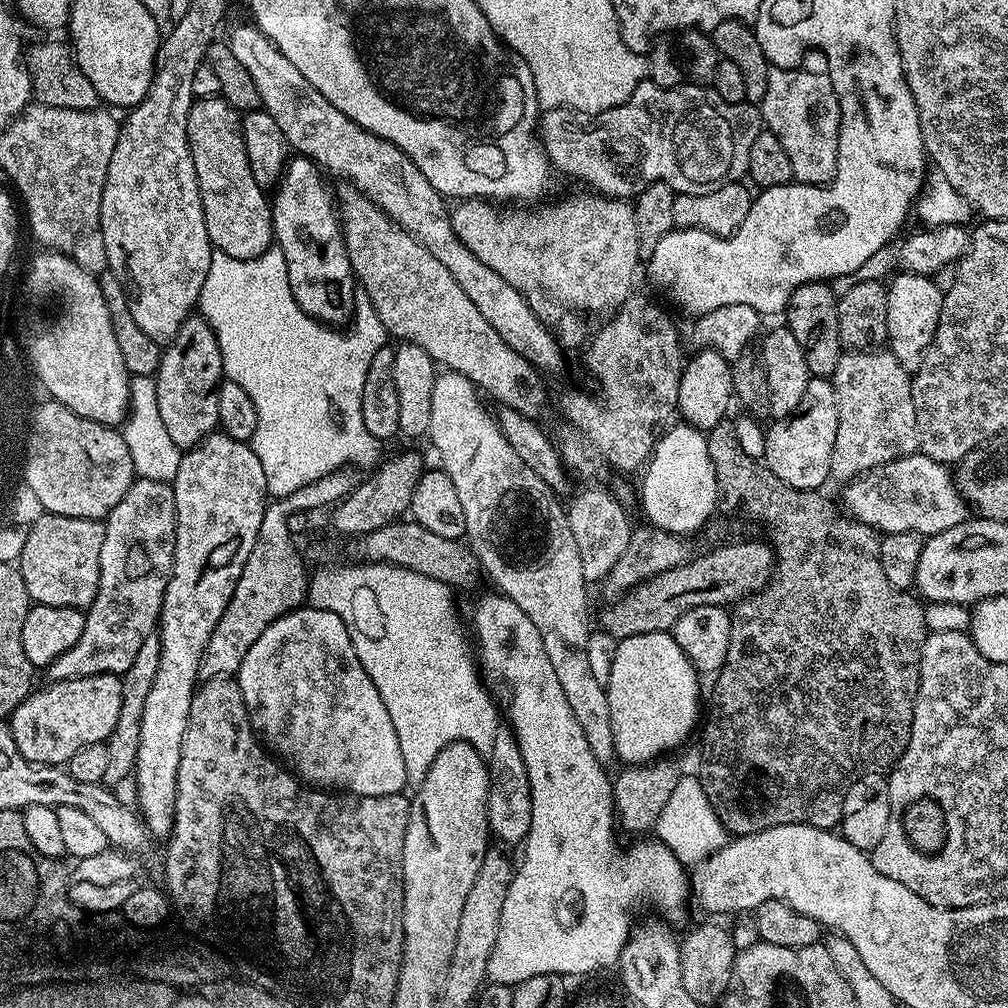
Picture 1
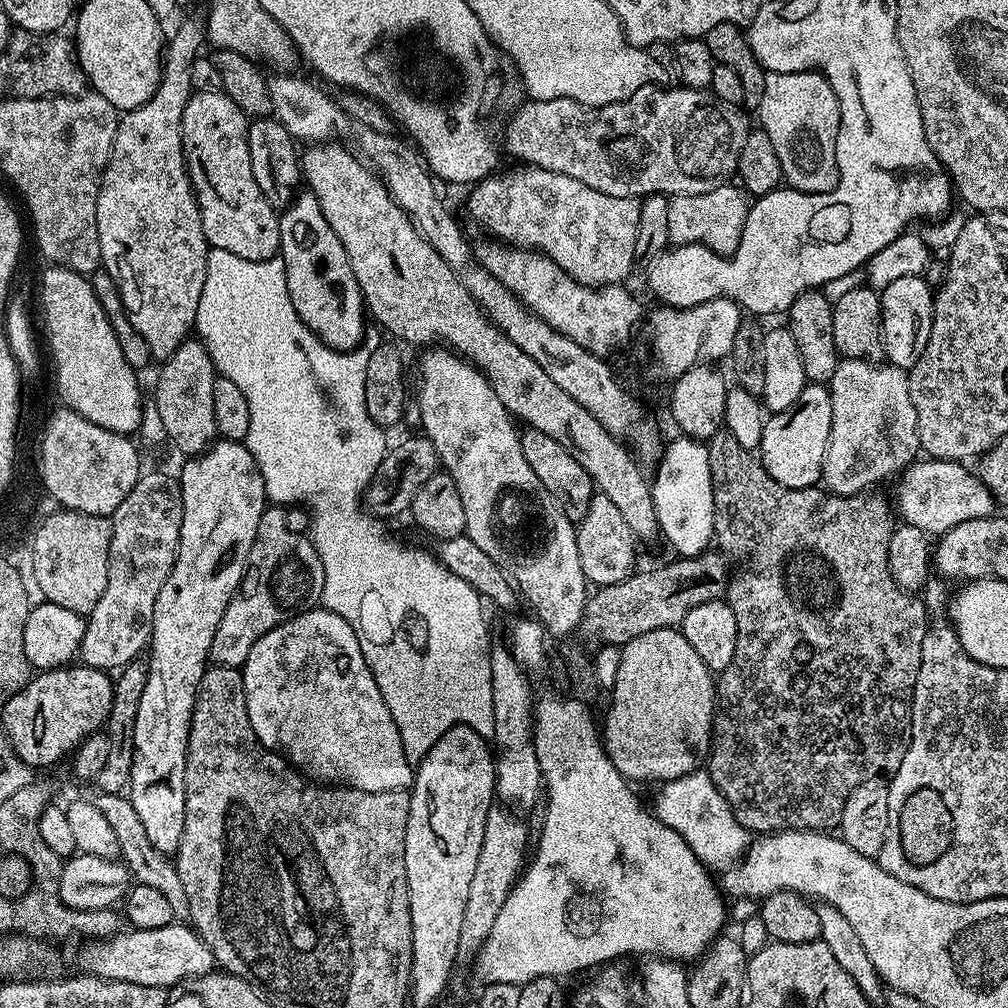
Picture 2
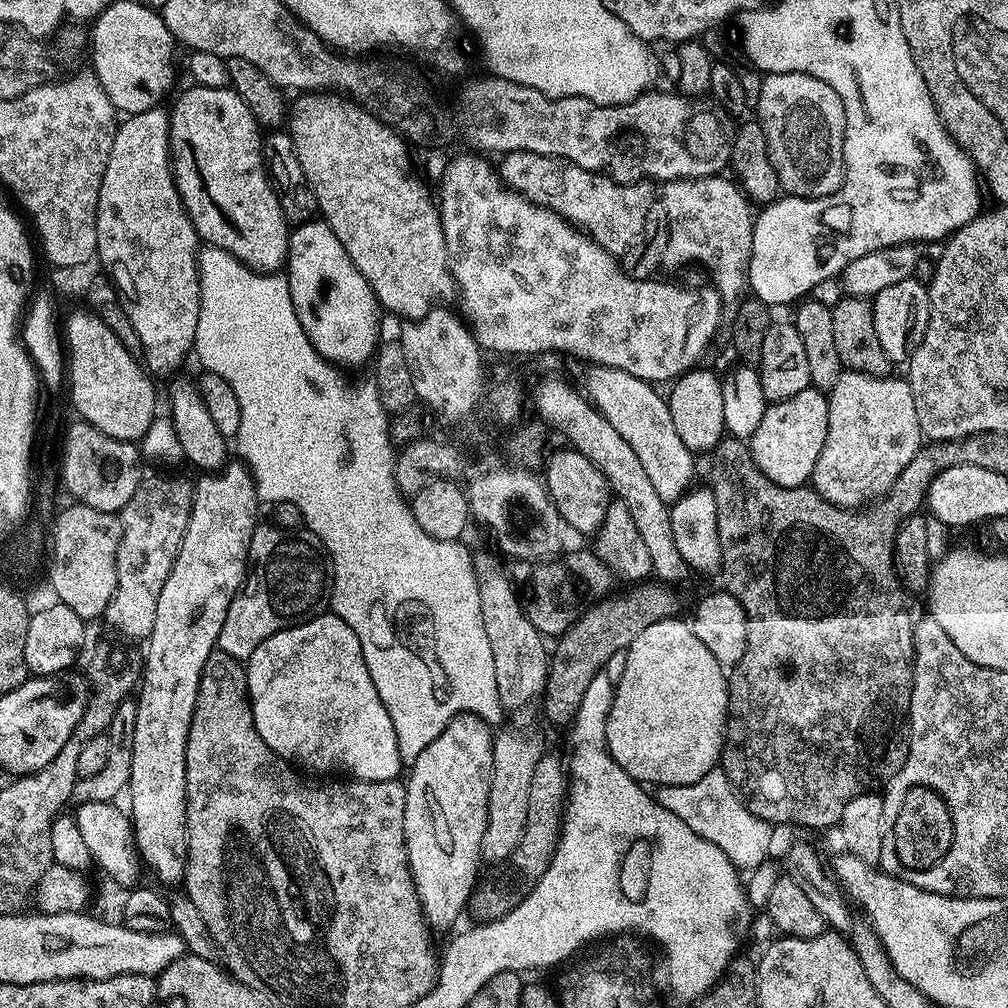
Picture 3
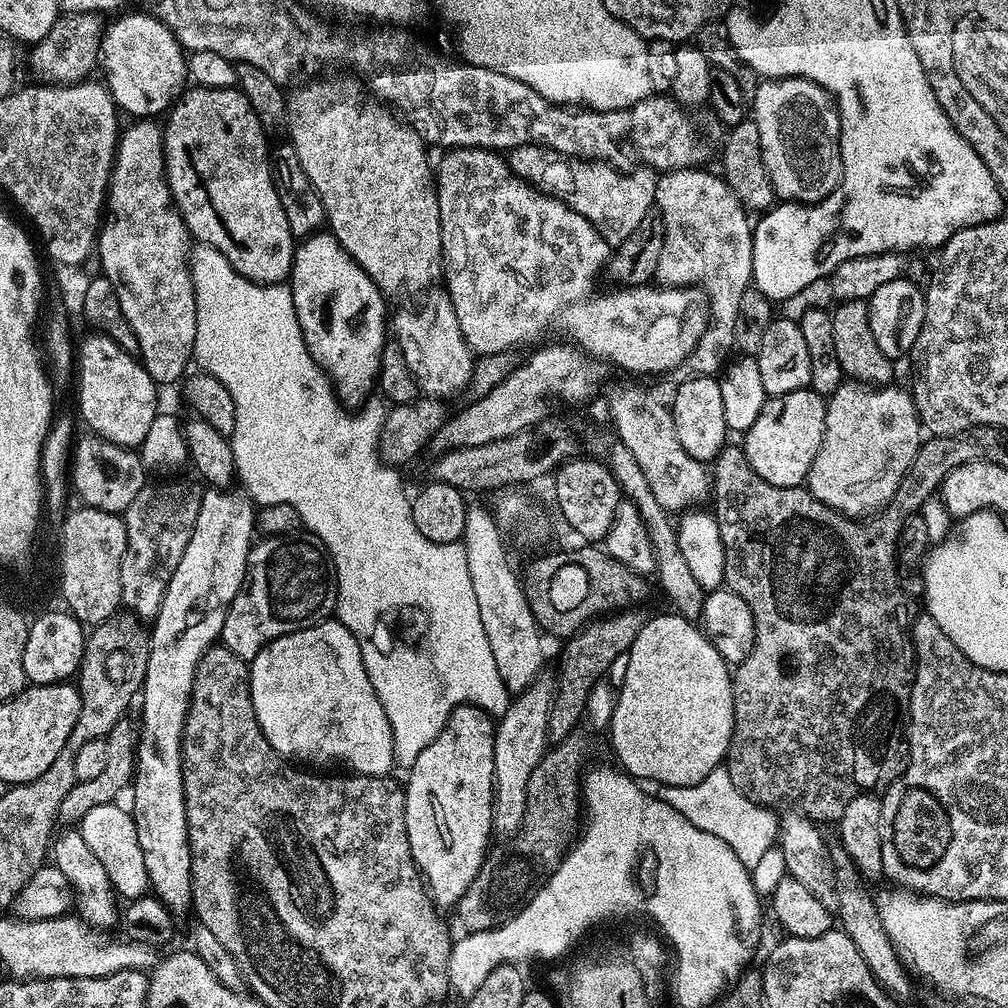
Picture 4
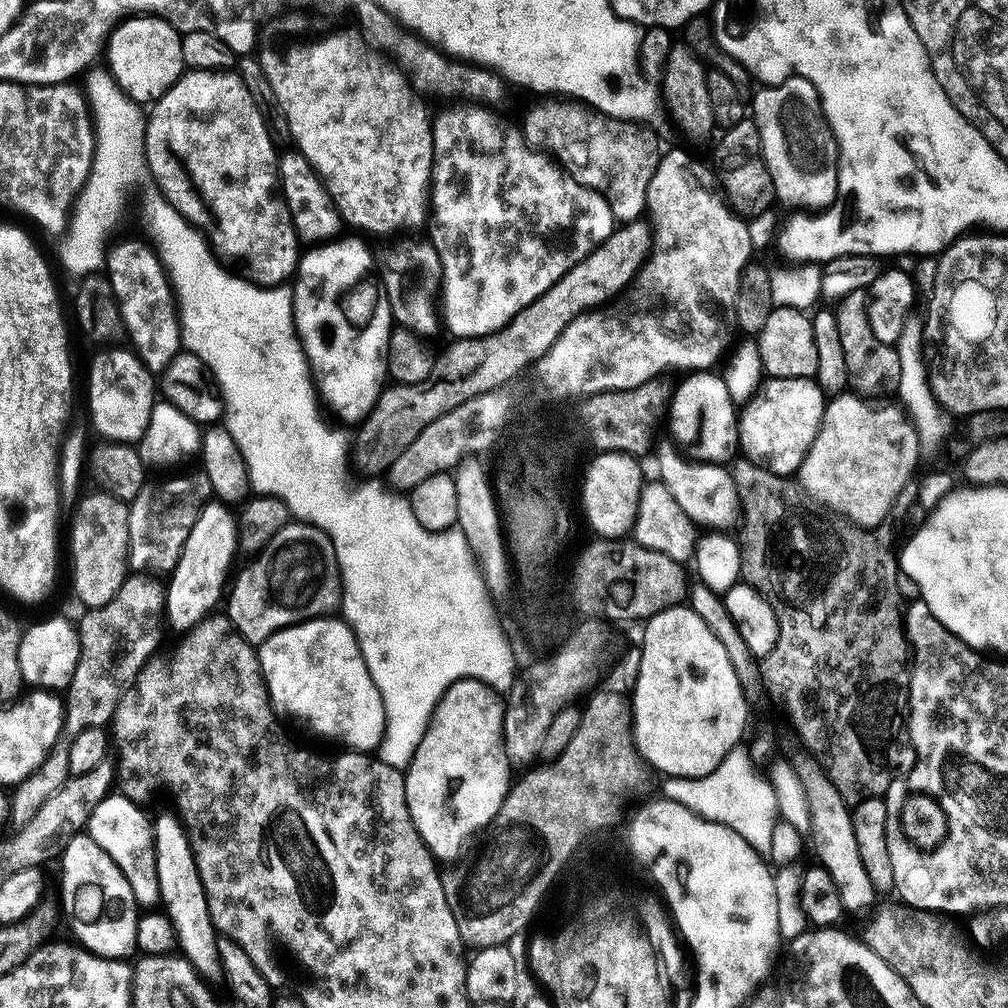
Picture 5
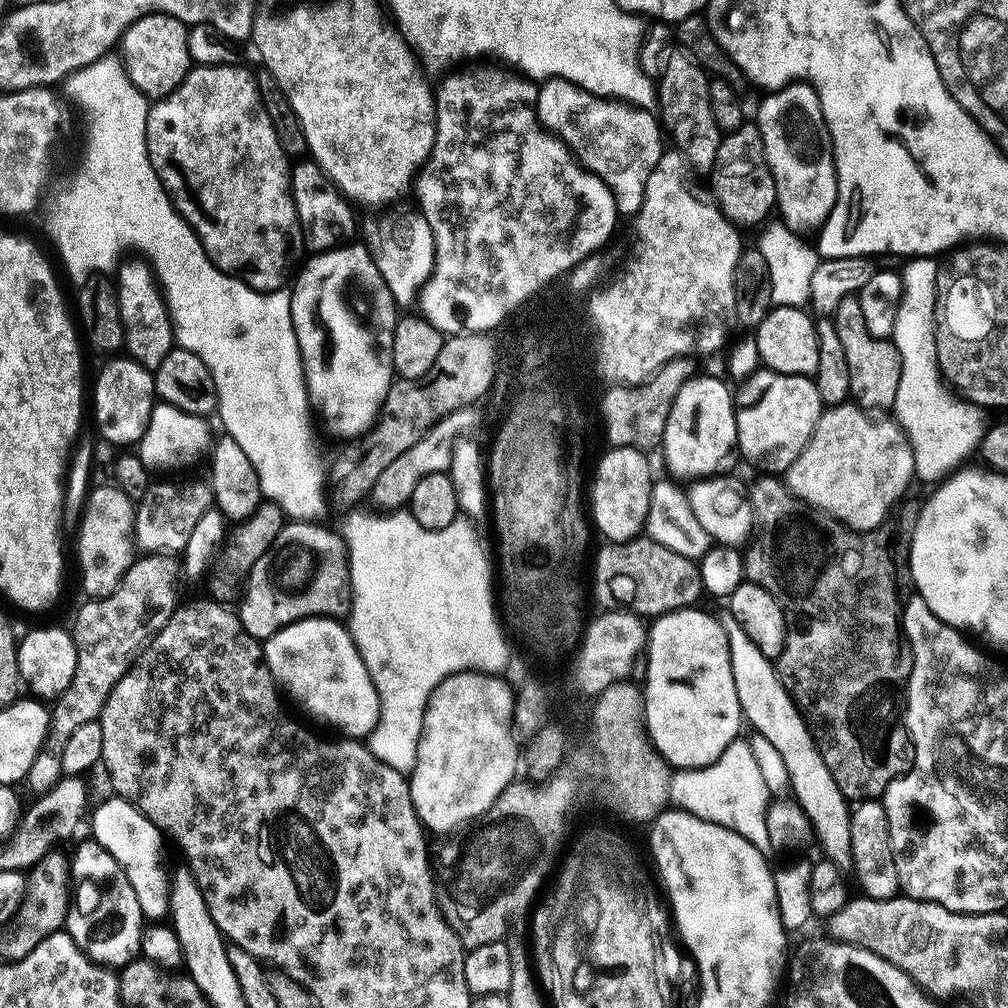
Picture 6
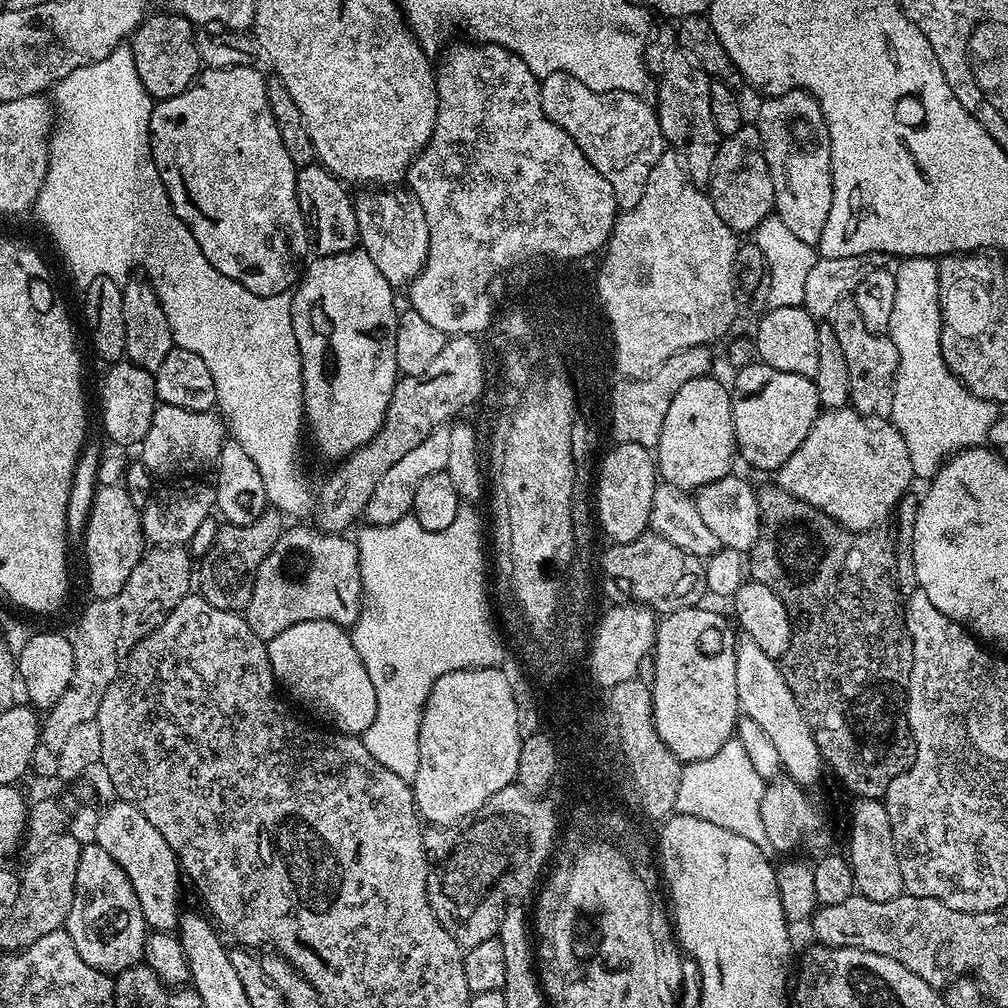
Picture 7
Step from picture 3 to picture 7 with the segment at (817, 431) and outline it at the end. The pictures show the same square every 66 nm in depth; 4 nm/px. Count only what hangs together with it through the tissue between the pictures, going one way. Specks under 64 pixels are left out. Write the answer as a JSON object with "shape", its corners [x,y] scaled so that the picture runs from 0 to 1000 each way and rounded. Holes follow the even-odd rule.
{"shape":[[[747,359],[735,364],[730,369],[730,382],[725,382],[726,394],[726,422],[730,432],[732,452],[742,460],[755,464],[763,470],[769,469],[796,442],[804,423],[809,419],[814,408],[813,396],[810,390],[810,382],[805,376],[796,371],[784,371],[771,365],[766,365],[757,359]]]}

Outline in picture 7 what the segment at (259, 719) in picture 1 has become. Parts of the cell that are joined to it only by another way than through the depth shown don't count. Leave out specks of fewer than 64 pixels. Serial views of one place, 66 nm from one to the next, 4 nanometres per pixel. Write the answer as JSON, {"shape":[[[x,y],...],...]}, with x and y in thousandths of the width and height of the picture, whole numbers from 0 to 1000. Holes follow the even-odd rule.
{"shape":[[[325,615],[300,617],[280,625],[280,629],[265,636],[266,652],[275,676],[302,694],[314,698],[336,725],[360,728],[373,711],[371,677],[363,669],[359,653],[349,640],[349,632],[338,620]]]}

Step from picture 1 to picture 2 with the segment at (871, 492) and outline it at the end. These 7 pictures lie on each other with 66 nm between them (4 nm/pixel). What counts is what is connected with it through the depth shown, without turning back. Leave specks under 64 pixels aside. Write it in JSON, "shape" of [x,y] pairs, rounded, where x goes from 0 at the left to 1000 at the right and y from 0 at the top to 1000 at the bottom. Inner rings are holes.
{"shape":[[[915,456],[902,460],[892,473],[887,504],[896,519],[922,530],[936,530],[954,518],[985,511],[982,486],[967,467],[959,468],[957,461],[947,456]]]}

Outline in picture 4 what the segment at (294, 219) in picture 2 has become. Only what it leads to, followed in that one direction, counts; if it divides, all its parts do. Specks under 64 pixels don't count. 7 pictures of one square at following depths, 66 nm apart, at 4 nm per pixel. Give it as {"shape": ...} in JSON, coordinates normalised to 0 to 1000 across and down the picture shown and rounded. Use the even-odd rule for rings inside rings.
{"shape":[[[309,232],[295,241],[288,275],[292,308],[304,343],[313,360],[324,369],[334,393],[342,402],[357,403],[362,400],[366,392],[364,389],[371,385],[377,372],[377,349],[383,340],[383,295],[363,272],[363,268],[359,268],[359,264],[351,260],[351,256],[347,256],[347,252],[335,241],[332,234],[317,233],[321,232]]]}

